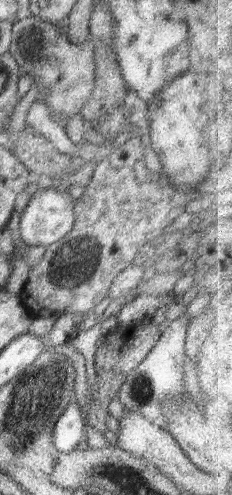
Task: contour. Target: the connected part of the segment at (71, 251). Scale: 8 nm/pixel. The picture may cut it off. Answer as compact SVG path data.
M134 128L131 138L124 142L119 148L114 149L110 155L106 155L99 163L97 163L93 176L88 185L85 186L85 191L82 196L74 200L74 212L76 214L76 220L73 229L64 237L51 244L47 247L46 253L42 256L42 260L36 264L30 270L30 275L26 285L24 286L23 292L20 294L19 298L23 305L31 312L33 317L41 318L59 318L61 315L70 314L83 314L85 315L88 310L93 310L95 306L101 304L104 298L108 296L109 288L111 287L114 278L120 274L126 268L131 267L135 262L137 262L138 257L141 253L146 251L146 246L149 242L155 241L155 239L164 233L164 229L171 225L174 219L180 214L188 211L192 208L194 203L194 198L198 196L198 190L196 192L178 192L178 190L172 190L168 180L164 178L164 174L154 173L146 167L146 160L144 160L144 146L142 145L142 140L140 139L140 133Z

